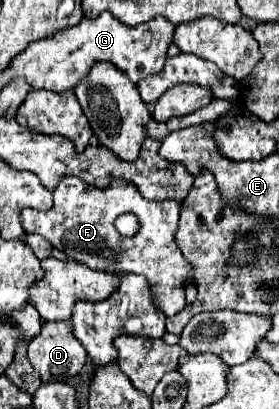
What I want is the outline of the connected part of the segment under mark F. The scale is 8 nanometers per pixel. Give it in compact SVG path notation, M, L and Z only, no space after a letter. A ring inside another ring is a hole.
M62 177L52 195L52 209L24 209L20 213L26 233L38 233L46 237L54 247L64 251L68 259L84 263L90 269L110 273L136 273L146 277L152 301L156 309L160 309L166 317L174 317L180 309L186 307L182 279L190 277L190 267L174 241L180 213L178 201L148 201L146 197L140 197L136 185L128 185L128 181L112 181L108 189L96 189L94 185L88 185L78 177ZM122 213L138 215L142 227L134 237L122 237L114 229L114 219Z

